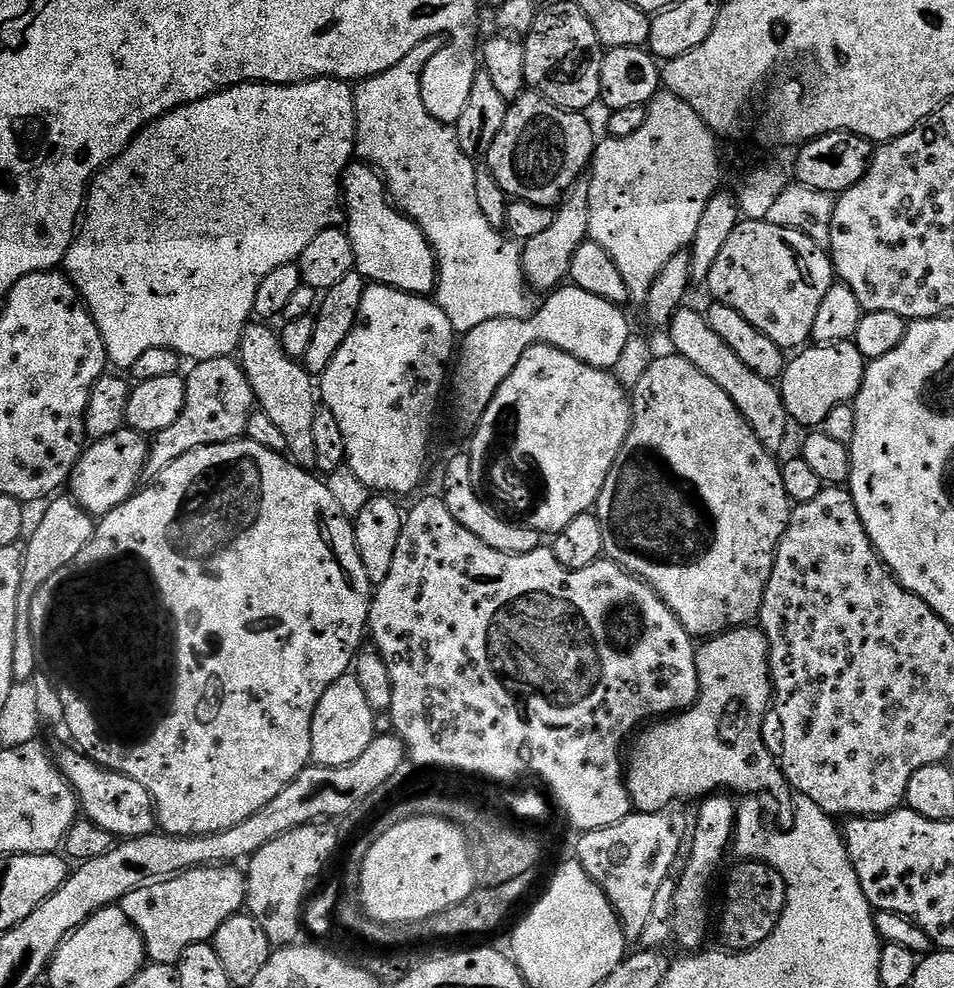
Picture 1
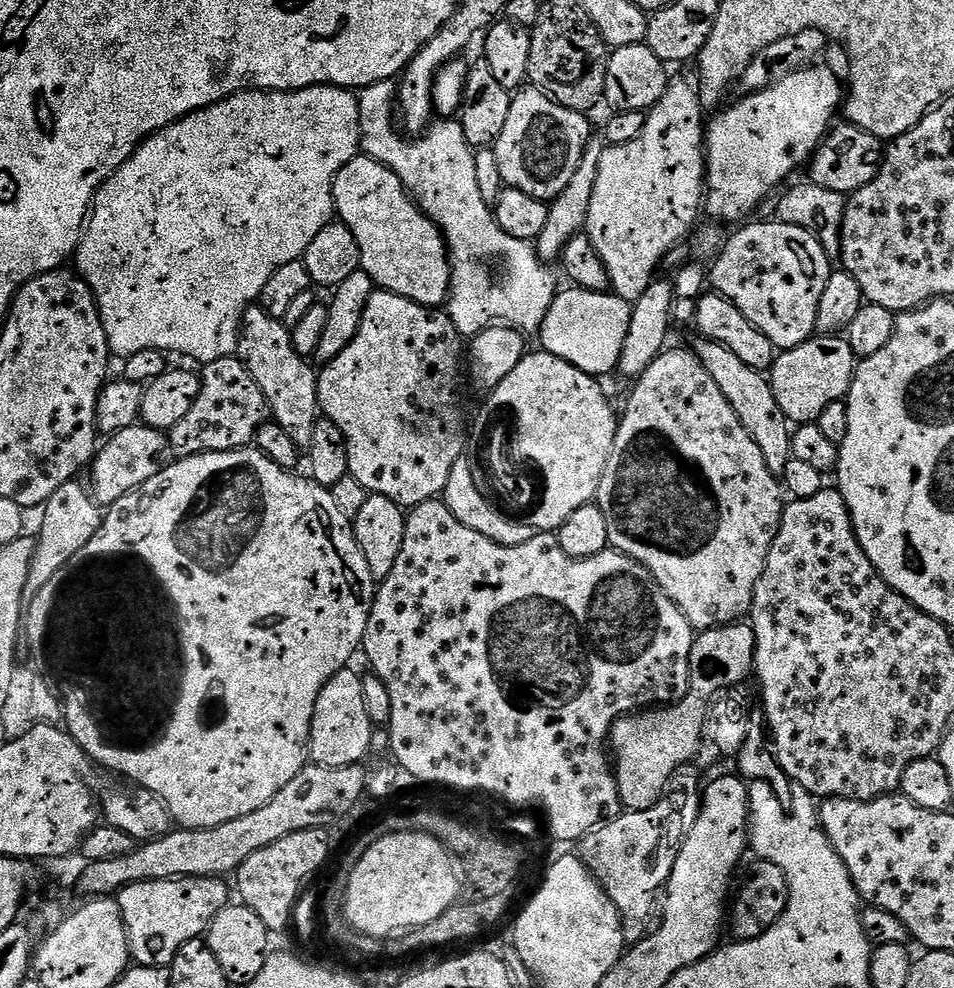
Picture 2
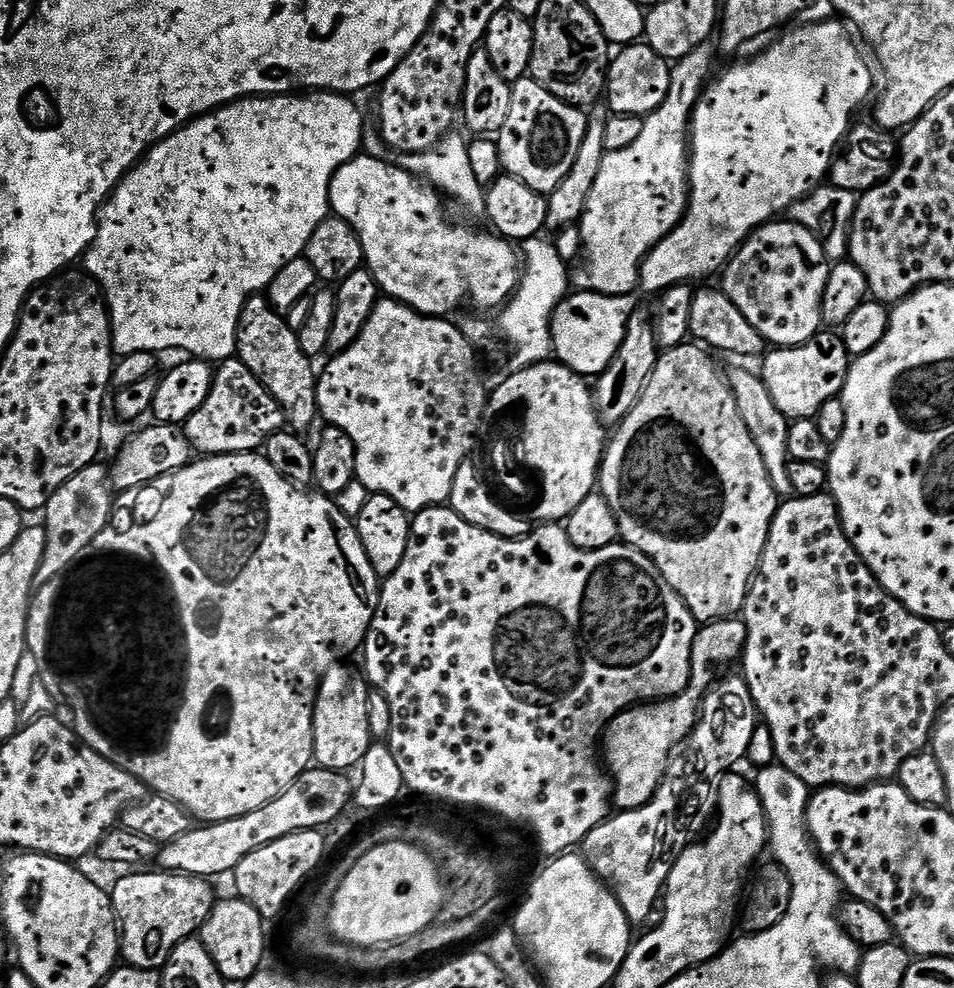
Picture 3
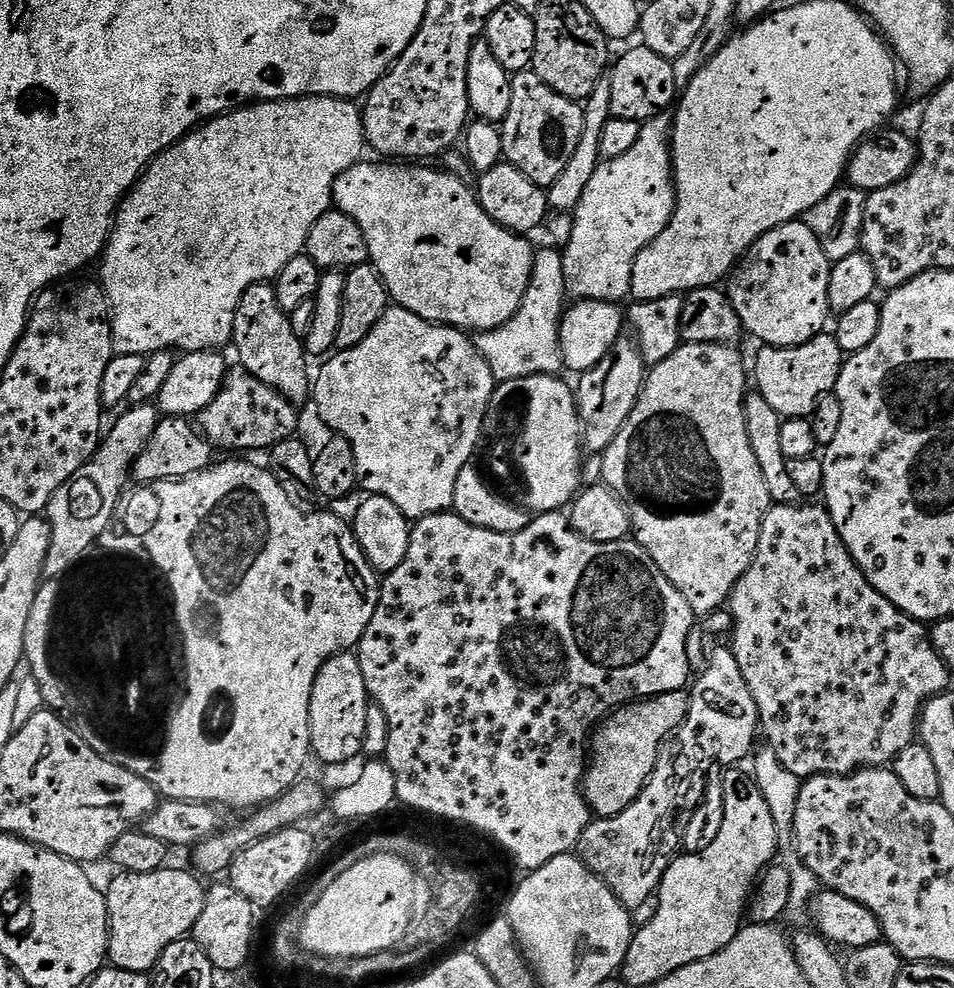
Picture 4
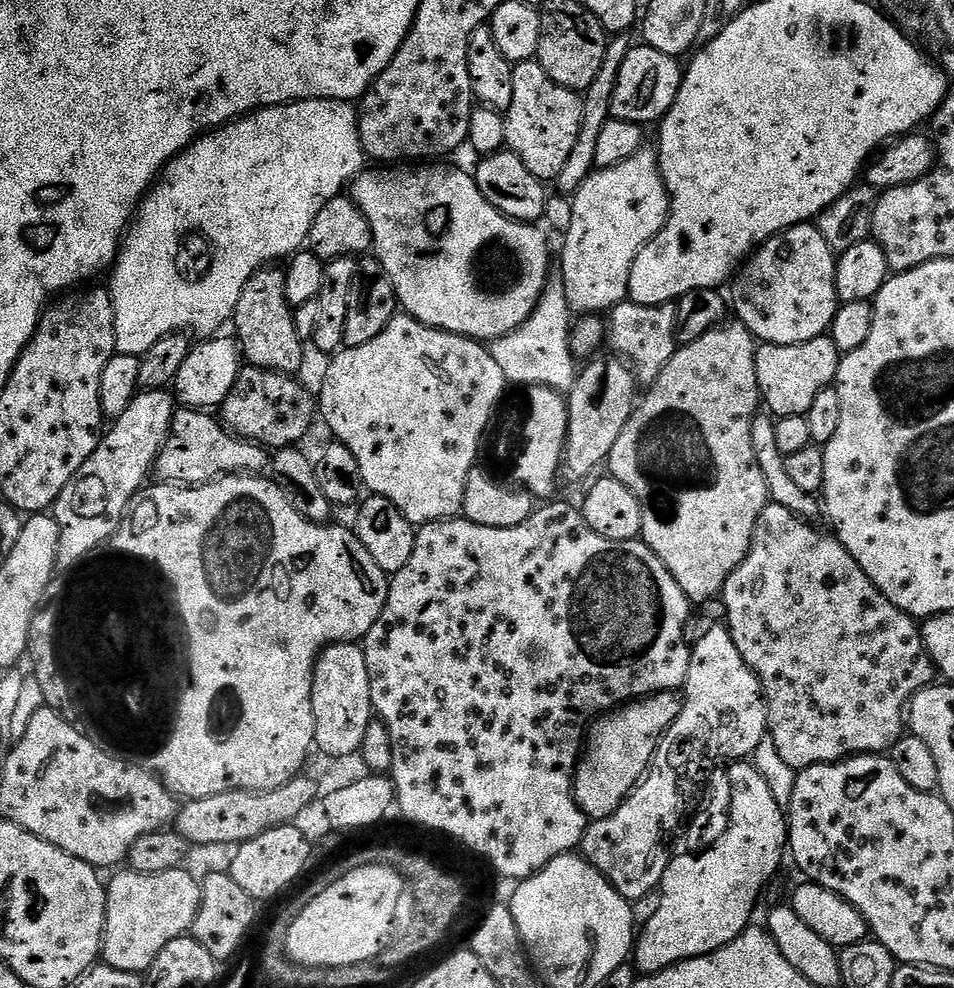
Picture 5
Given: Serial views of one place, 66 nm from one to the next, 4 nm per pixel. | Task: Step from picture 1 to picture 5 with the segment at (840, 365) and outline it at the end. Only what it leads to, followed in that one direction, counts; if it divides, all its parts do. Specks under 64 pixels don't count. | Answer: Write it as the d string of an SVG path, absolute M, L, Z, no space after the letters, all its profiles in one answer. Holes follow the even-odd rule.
M828 334L794 346L761 343L756 350L756 374L763 407L776 418L805 416L814 398L833 387L841 355Z

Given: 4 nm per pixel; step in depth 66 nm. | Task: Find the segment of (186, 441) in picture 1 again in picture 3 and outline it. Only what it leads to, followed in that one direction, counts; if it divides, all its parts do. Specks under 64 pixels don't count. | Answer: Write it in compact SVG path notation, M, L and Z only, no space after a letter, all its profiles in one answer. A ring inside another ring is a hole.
M238 358L219 361L212 373L210 394L206 394L206 402L190 414L190 418L182 425L184 437L192 443L193 453L201 457L229 456L243 452L255 452L263 449L270 434L283 432L286 428L282 406L246 370L246 366Z

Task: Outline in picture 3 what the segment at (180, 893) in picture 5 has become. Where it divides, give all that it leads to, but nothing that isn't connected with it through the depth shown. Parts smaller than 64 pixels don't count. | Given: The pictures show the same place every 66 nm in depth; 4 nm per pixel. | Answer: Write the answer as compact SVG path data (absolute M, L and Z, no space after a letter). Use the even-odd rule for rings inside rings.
M136 870L131 874L124 874L120 881L117 882L113 888L110 888L110 895L112 897L112 908L116 911L116 922L120 930L120 954L125 965L133 968L151 968L153 970L163 969L164 963L170 958L170 954L174 950L174 946L178 946L178 942L195 937L201 926L206 922L206 918L212 912L212 905L216 903L218 896L217 893L212 893L212 888L207 879L198 876L181 876L174 872L166 872L163 870L155 870L156 872L148 872L152 870Z

